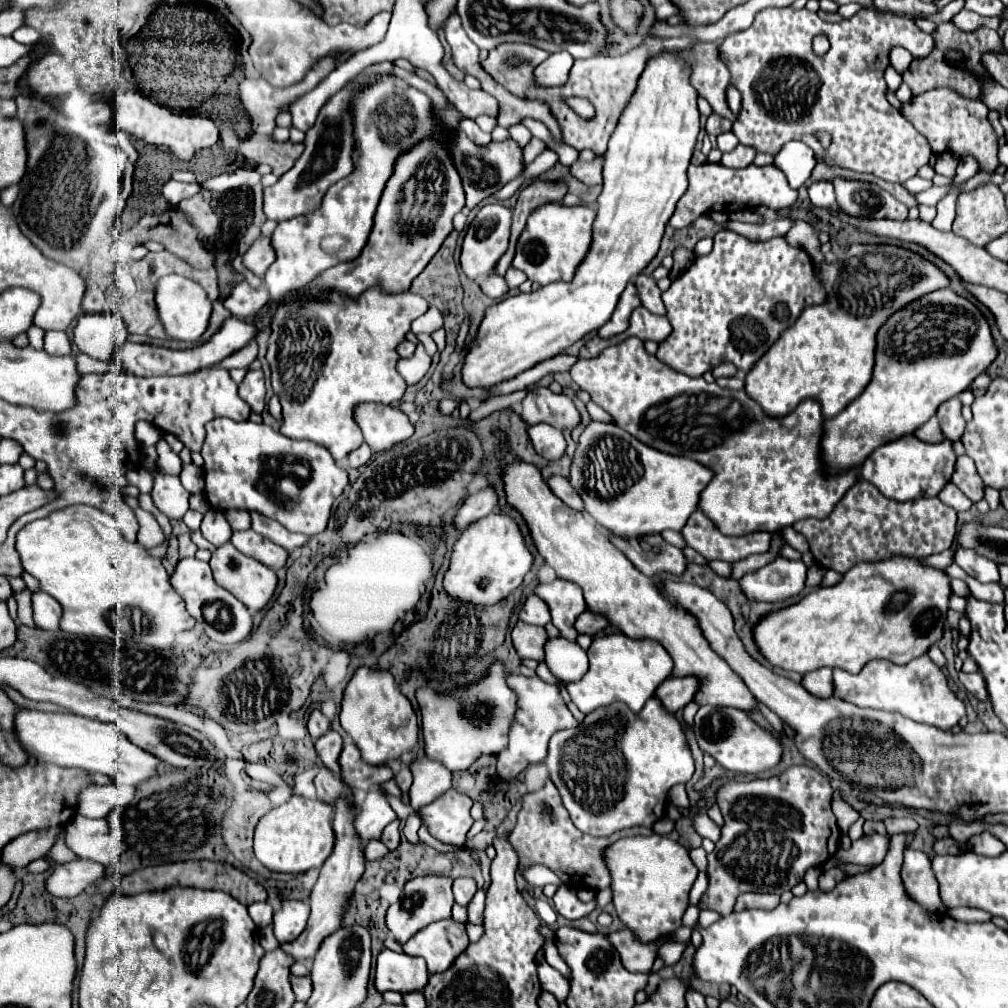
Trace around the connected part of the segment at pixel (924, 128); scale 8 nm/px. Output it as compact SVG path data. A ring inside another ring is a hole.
M931 89L921 95L913 95L909 103L903 103L901 109L903 117L923 135L927 137L931 151L935 155L941 155L945 151L951 151L959 157L971 155L979 163L979 171L993 173L1001 163L999 163L999 137L995 135L989 119L987 119L987 105L979 99L965 99L959 97L953 89Z

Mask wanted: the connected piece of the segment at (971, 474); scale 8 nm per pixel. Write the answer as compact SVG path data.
M967 455L959 457L957 467L955 467L955 475L953 475L951 481L953 481L973 503L977 503L977 501L983 499L985 485L983 485L983 481L981 481L981 477L979 477L979 473L977 473L977 469L975 469L975 463L973 463Z

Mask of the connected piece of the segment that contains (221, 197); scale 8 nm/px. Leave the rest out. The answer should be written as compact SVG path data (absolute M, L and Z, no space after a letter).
M239 187L233 191L225 191L225 193L211 193L211 207L213 207L215 215L219 217L219 231L207 239L209 241L207 245L215 253L215 267L219 273L219 291L221 291L221 299L225 299L231 293L231 289L243 279L243 275L239 275L231 267L231 261L235 257L239 237L245 233L247 225L251 225L251 221L253 221L253 191L251 191L251 187Z

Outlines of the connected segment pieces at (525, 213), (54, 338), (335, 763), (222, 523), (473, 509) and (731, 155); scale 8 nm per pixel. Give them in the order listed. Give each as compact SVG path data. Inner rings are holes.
M533 181L529 183L527 187L521 189L521 195L519 195L519 201L515 205L515 211L513 211L513 225L511 225L511 241L509 241L509 249L507 253L499 259L499 265L495 267L495 273L497 275L505 275L507 267L511 265L513 261L513 255L515 255L515 245L517 245L517 239L527 223L527 217L541 205L549 203L549 201L559 201L563 195L567 193L567 187L563 183L549 183L549 181Z
M47 331L43 349L53 357L71 355L71 343L67 339L67 333L65 331Z
M329 729L323 737L319 737L315 741L315 749L317 749L317 755L323 761L323 765L327 765L327 769L331 769L339 777L339 773L341 773L339 755L341 755L341 749L343 749L341 735L337 731Z
M209 509L203 517L203 523L201 523L201 533L207 541L211 541L215 547L227 543L231 539L231 527L223 515L223 511L217 511L217 509Z
M485 487L481 491L477 491L475 495L469 495L463 503L463 507L459 509L457 517L455 517L455 525L459 531L463 531L467 525L475 523L477 519L487 517L489 513L493 513L495 505L499 503L499 493L493 487Z
M739 144L733 151L723 153L720 163L729 168L745 168L753 163L756 153L752 147Z

